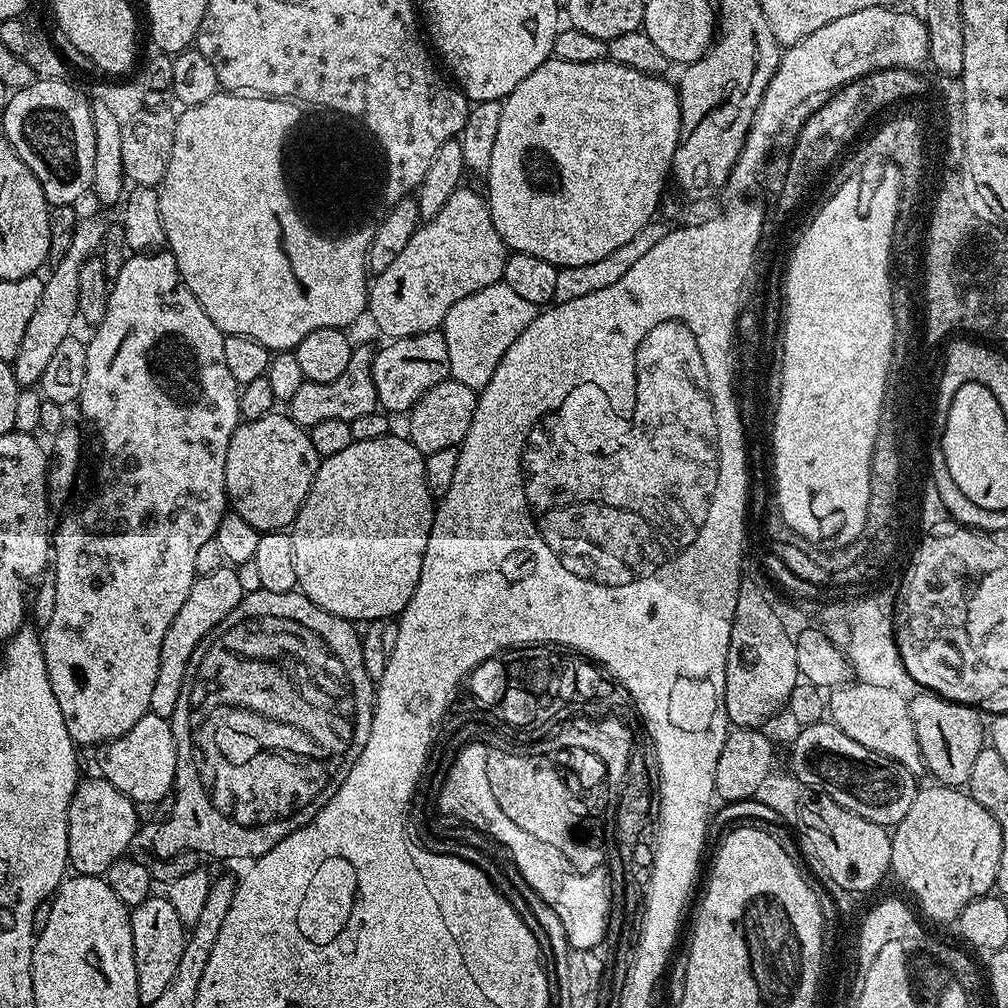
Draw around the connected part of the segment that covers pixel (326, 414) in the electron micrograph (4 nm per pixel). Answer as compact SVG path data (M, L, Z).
M353 347L350 363L346 365L346 370L342 370L342 374L338 374L338 378L334 378L334 382L305 380L302 386L298 386L294 398L286 404L287 411L295 424L307 430L318 422L326 422L326 418L350 421L360 417L361 414L377 411L376 391L372 377L373 355L373 349Z

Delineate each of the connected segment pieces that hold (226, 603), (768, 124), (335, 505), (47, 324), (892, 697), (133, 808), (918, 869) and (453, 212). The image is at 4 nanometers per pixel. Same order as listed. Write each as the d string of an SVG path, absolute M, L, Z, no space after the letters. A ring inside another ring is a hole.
M223 566L212 574L196 577L190 586L190 594L186 594L186 602L182 602L182 610L174 614L174 622L170 622L166 638L162 638L158 678L154 678L154 691L150 693L151 715L165 718L176 715L176 705L186 678L186 666L194 650L205 638L219 629L220 623L232 613L234 606L238 606L240 599L245 595L242 585L238 582L235 567Z
M870 6L866 10L854 10L854 14L834 18L834 22L826 22L826 26L814 30L814 34L806 34L802 42L783 49L778 70L772 75L762 94L762 102L748 128L746 142L736 165L732 167L727 183L729 189L748 192L759 182L760 175L768 164L768 155L776 144L780 127L787 122L788 115L799 104L806 103L811 96L831 94L851 80L878 70L920 70L923 69L923 64L929 63L928 28L923 19L917 13L915 16L912 12L891 12L890 8Z
M389 434L374 442L358 442L353 440L346 450L338 454L330 454L321 459L318 470L314 474L314 482L310 486L310 494L302 502L296 519L290 525L290 535L294 542L294 574L299 591L312 599L312 603L322 606L330 614L342 617L343 620L368 620L384 622L389 618L399 617L400 611L410 602L414 590L418 586L418 574L422 574L422 554L426 554L426 538L430 538L430 526L434 522L434 497L426 486L426 470L424 469L425 453L418 451L411 440L400 434Z
M77 219L66 254L62 254L62 258L51 265L52 273L43 277L42 298L38 298L38 306L26 326L26 335L18 346L18 354L10 361L14 378L21 389L28 390L39 385L54 349L67 336L73 335L72 323L77 323L78 320L78 274L81 273L82 266L101 251L105 231L105 221Z
M849 682L841 684L839 688L831 689L827 693L826 712L831 723L835 724L838 730L842 730L842 734L846 734L846 738L854 738L854 742L866 746L866 750L874 750L874 754L894 758L894 762L906 766L906 770L910 770L913 776L920 778L923 777L922 774L925 775L926 769L922 750L918 746L918 734L914 730L914 722L910 718L909 703L909 697L898 694L894 690L886 690L886 686L870 686L859 682Z
M93 774L89 780L81 779L77 783L72 801L68 807L68 864L71 871L77 876L103 877L115 860L121 859L124 852L132 844L136 836L136 827L140 820L136 817L137 805L122 790L118 790L109 780Z
M935 786L936 788L921 787L916 793L914 802L910 802L910 810L906 810L906 818L902 818L894 825L892 837L892 866L890 869L891 875L897 876L900 879L900 884L920 903L919 911L930 919L937 920L938 923L944 924L947 920L952 922L959 921L962 910L966 905L976 900L980 896L989 895L996 887L996 875L998 874L998 862L1002 858L1002 834L998 822L994 822L994 818L990 814L990 810L986 810L980 805L973 796L969 796L967 791L961 790L956 786Z
M467 186L456 188L454 194L446 198L446 206L442 206L434 218L423 221L416 229L410 242L406 242L406 247L402 249L402 254L398 254L386 270L375 273L368 289L367 315L372 315L377 330L387 338L437 331L443 325L447 311L456 302L492 283L503 281L509 255L509 249L492 221L487 199Z

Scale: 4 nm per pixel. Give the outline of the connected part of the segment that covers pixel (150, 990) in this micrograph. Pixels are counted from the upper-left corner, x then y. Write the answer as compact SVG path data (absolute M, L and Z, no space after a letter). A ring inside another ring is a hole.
M153 894L142 906L131 909L130 930L134 938L134 970L138 970L138 998L141 1005L151 1006L170 986L182 958L186 925L164 894Z

